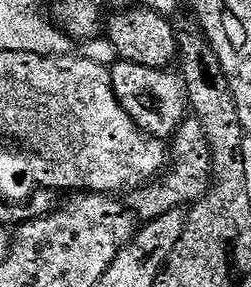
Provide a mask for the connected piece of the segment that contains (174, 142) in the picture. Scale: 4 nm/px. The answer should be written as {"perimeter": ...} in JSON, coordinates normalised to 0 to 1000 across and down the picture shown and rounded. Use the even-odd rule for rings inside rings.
{"perimeter":[[[757,401],[693,460],[673,495],[669,599],[625,638],[530,662],[514,676],[510,728],[554,774],[618,770],[637,749],[689,728],[769,718],[773,704],[793,700],[833,659],[837,516],[829,484],[813,484],[813,443],[797,443],[789,418]]]}

